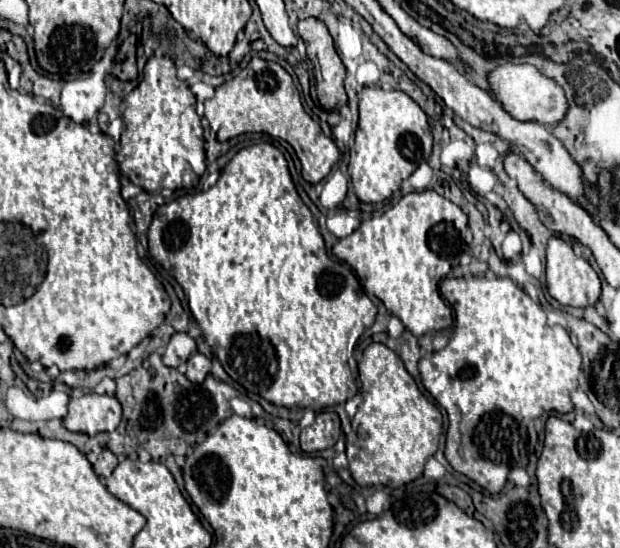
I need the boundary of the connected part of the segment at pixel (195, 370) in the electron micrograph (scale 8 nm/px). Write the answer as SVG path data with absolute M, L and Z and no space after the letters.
M194 353L188 359L186 377L192 379L192 383L202 383L208 373L210 373L210 359L206 355L202 355L202 353Z

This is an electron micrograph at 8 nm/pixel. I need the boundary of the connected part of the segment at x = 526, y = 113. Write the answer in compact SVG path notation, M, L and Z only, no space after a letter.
M502 65L494 69L490 75L490 85L496 93L496 99L502 103L502 107L516 119L530 119L544 125L558 123L564 117L566 101L562 95L562 87L558 87L552 79L538 73L532 65Z

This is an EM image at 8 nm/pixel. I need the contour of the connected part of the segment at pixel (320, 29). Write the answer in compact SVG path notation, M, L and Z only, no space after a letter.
M318 19L298 21L296 33L304 39L308 55L312 55L320 67L320 87L316 91L318 103L328 111L338 111L346 105L344 77L346 69L334 49L334 41L326 29L326 25Z

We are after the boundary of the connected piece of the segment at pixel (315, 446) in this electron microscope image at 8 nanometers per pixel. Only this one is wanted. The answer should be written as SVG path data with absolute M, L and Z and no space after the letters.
M322 411L316 415L316 421L310 427L304 427L300 433L300 447L306 453L322 451L332 447L340 437L340 419L334 411Z

